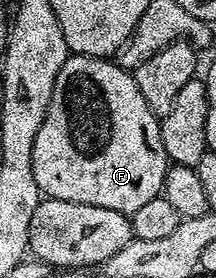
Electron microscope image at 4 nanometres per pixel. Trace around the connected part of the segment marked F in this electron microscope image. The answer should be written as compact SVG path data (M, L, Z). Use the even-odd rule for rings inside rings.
M70 54L69 60L55 77L51 105L39 134L35 137L33 172L42 196L83 205L99 205L132 215L146 201L158 198L165 186L170 161L163 149L161 119L139 93L134 72L125 71L112 58L96 59L90 55Z

